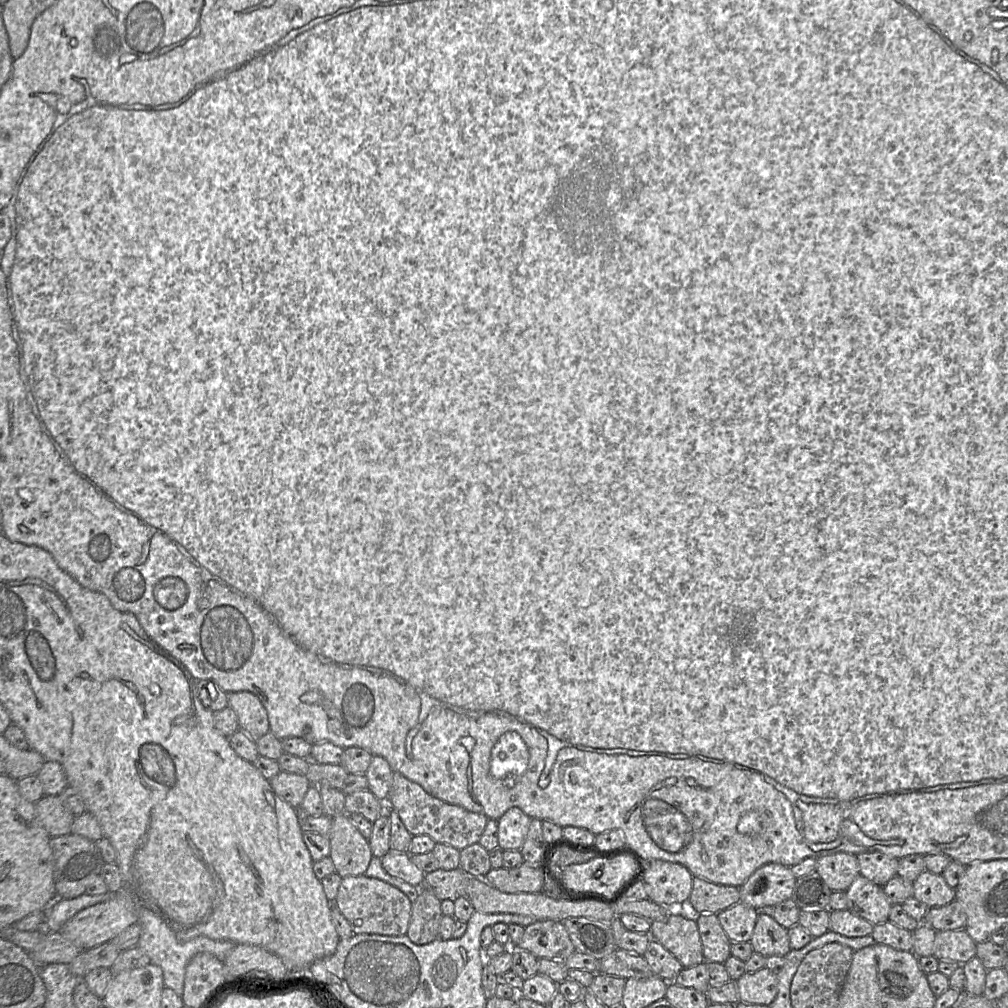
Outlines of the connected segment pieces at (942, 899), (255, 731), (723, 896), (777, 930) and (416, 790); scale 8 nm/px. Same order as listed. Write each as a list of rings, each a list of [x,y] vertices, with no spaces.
[[[925,870],[913,881],[913,897],[929,908],[942,907],[955,900],[955,889],[946,883],[942,875]]]
[[[249,691],[227,692],[228,705],[238,717],[239,728],[255,742],[270,731],[267,710]]]
[[[694,877],[687,909],[694,916],[717,914],[739,902],[739,887],[717,885]]]
[[[758,913],[749,942],[753,951],[764,957],[786,956],[791,950],[788,929],[766,914]]]
[[[395,772],[386,805],[398,812],[411,835],[428,835],[436,843],[447,844],[458,850],[478,843],[489,820],[484,814],[471,812],[433,797],[419,784]]]

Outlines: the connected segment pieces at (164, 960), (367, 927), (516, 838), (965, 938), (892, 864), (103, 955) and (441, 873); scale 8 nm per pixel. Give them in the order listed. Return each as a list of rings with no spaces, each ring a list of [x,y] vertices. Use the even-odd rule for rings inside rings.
[[[141,903],[139,918],[136,923],[138,923],[142,929],[137,947],[142,949],[149,956],[151,964],[161,967],[164,986],[172,989],[180,997],[182,997],[184,991],[186,967],[196,954],[203,952],[209,953],[224,963],[227,956],[237,945],[231,941],[216,941],[207,937],[197,937],[182,943],[177,939],[174,931],[162,918],[145,908]]]
[[[365,875],[342,878],[335,905],[348,920],[354,934],[404,936],[407,933],[412,902],[398,888]]]
[[[513,807],[497,820],[501,850],[520,850],[528,833],[531,818],[520,808]]]
[[[965,929],[936,931],[933,955],[960,965],[976,956],[977,944]]]
[[[879,851],[862,852],[857,856],[859,875],[883,887],[897,875],[899,860]]]
[[[106,942],[89,950],[82,951],[70,964],[71,972],[83,979],[96,968],[111,968],[121,951],[118,947]]]
[[[461,868],[453,870],[437,869],[425,875],[421,888],[429,889],[440,901],[455,901],[460,897],[467,898],[467,887],[471,880],[469,873]]]

